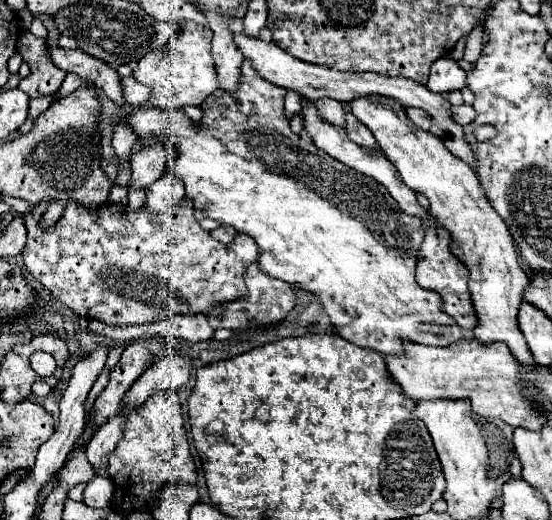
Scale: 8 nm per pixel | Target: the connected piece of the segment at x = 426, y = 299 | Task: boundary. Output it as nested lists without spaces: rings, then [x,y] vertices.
[[[244,61],[242,65],[242,77],[240,77],[240,85],[236,93],[222,93],[220,89],[216,89],[212,95],[208,95],[208,99],[202,103],[202,111],[204,111],[204,119],[200,123],[200,129],[194,127],[194,123],[184,115],[182,109],[168,109],[168,111],[160,111],[156,107],[150,109],[142,109],[136,111],[134,115],[126,115],[128,125],[136,131],[136,135],[148,145],[156,145],[160,141],[172,139],[178,145],[178,155],[172,163],[172,171],[176,171],[180,175],[180,179],[186,185],[186,195],[194,201],[194,209],[204,211],[206,217],[210,219],[218,219],[224,225],[232,225],[236,231],[248,233],[256,243],[258,243],[258,267],[262,269],[262,273],[274,277],[274,279],[282,279],[298,289],[304,289],[308,293],[314,293],[320,299],[320,305],[324,307],[324,311],[328,313],[336,333],[340,337],[344,337],[346,341],[356,343],[358,347],[366,347],[372,351],[378,351],[382,355],[400,355],[402,353],[402,343],[400,337],[406,337],[414,343],[422,343],[422,345],[450,345],[452,341],[458,341],[462,337],[462,329],[456,325],[456,321],[452,321],[450,315],[446,315],[440,305],[442,299],[440,295],[426,291],[418,285],[416,281],[416,263],[418,263],[418,249],[424,241],[424,225],[422,221],[418,221],[418,217],[410,217],[406,213],[402,213],[402,209],[398,207],[398,203],[390,197],[388,189],[384,189],[382,185],[378,185],[378,181],[374,181],[372,177],[366,177],[354,169],[346,169],[346,165],[342,165],[340,161],[334,161],[328,153],[322,153],[322,149],[318,149],[314,143],[304,141],[300,135],[296,135],[290,129],[286,111],[284,111],[284,95],[286,89],[272,85],[270,81],[262,79],[254,67],[250,65],[250,61]]]

